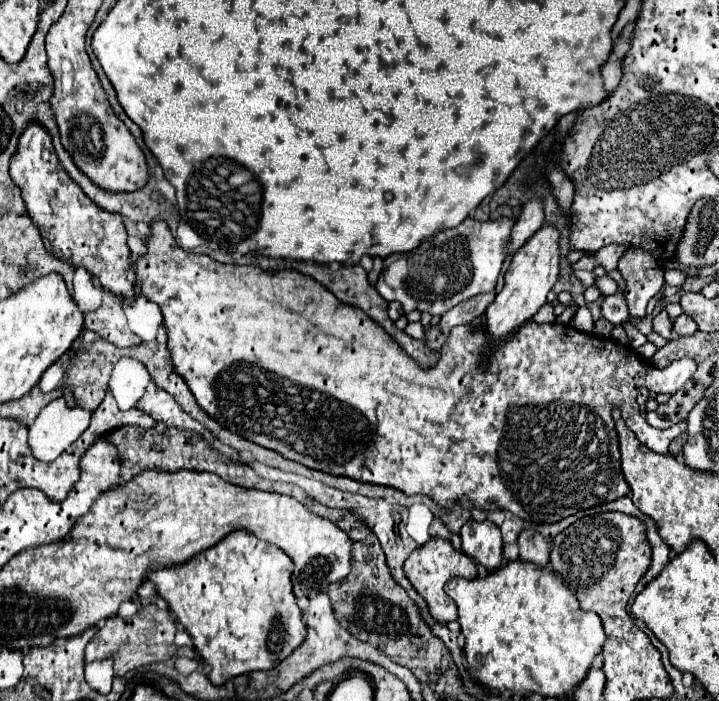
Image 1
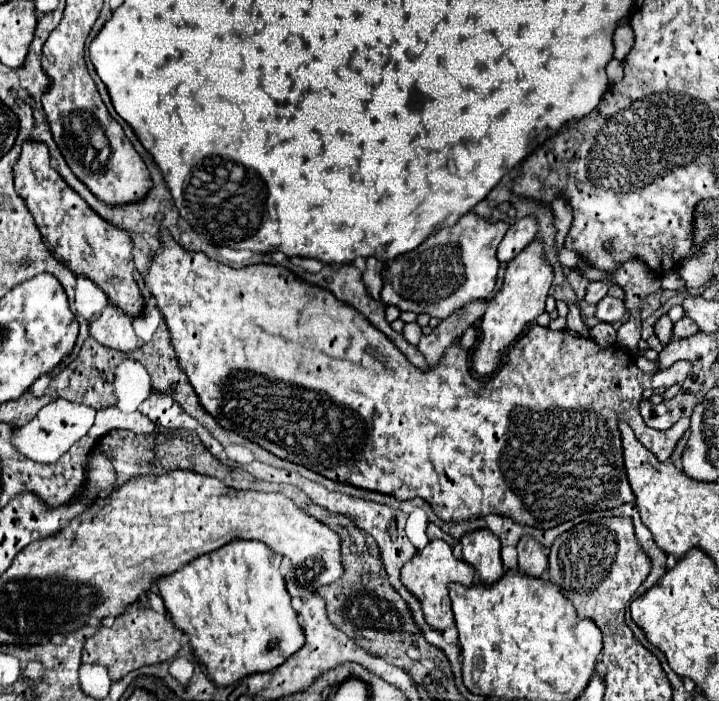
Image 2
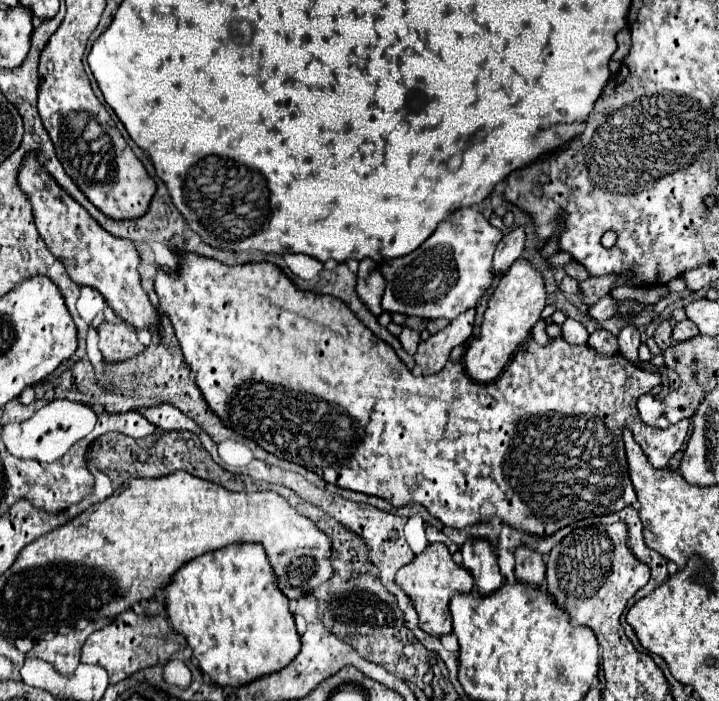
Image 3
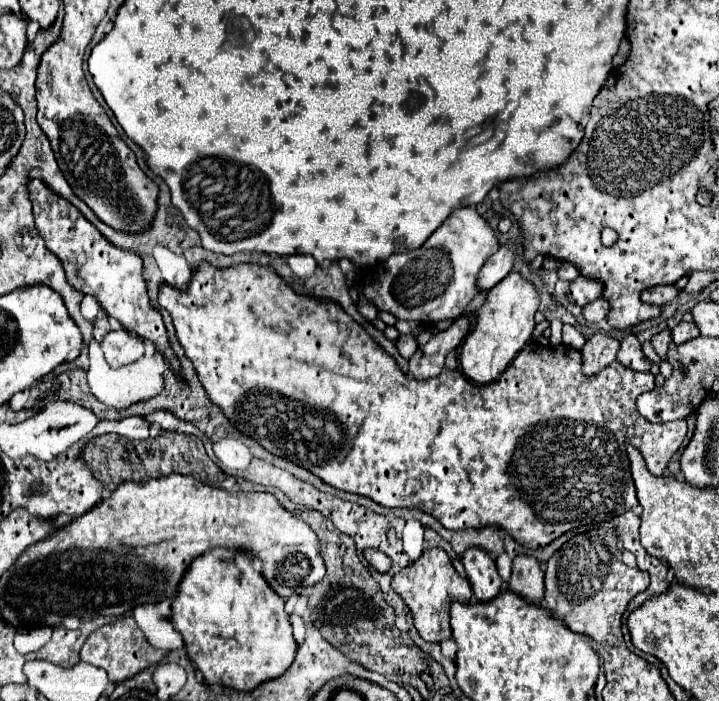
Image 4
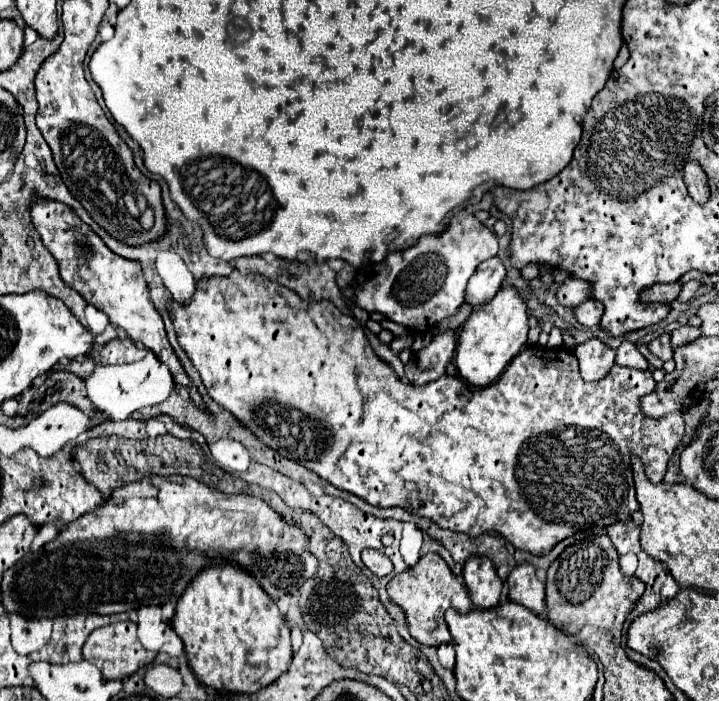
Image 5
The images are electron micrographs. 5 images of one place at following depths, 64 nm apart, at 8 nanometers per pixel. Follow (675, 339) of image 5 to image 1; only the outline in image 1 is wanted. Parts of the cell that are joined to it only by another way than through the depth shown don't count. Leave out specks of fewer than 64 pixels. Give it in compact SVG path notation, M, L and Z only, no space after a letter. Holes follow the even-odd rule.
M680 314L676 320L674 320L674 332L678 334L678 336L690 336L692 332L696 332L698 330L698 326L696 326L696 322L688 316L688 314Z

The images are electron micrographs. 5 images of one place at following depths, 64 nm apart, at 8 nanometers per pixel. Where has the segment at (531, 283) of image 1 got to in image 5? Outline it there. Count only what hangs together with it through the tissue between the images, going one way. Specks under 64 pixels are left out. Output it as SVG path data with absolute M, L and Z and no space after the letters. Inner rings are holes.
M502 284L496 296L490 302L476 308L460 330L454 356L458 374L472 386L492 384L512 362L512 358L522 350L522 346L526 346L528 330L528 302L522 298L516 286Z

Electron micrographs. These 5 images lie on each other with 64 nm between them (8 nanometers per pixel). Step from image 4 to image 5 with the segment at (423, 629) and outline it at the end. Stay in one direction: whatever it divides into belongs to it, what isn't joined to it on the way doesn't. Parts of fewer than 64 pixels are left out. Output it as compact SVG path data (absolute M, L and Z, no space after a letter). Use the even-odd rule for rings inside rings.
M436 552L424 554L416 566L404 570L402 574L392 576L388 584L388 594L390 600L400 604L404 608L406 620L410 624L410 634L420 642L428 646L440 646L450 642L448 636L448 624L444 620L444 612L454 606L460 612L468 612L472 608L472 600L468 590L464 588L462 582L452 574L450 566L444 562L444 558Z

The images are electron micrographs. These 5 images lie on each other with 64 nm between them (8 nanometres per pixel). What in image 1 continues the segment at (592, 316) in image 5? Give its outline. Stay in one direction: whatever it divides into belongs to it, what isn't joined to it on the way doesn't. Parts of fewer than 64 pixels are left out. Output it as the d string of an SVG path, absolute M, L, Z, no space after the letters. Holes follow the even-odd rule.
M601 266L597 267L594 273L596 277L608 274L608 276L612 276L612 279L618 283L618 291L616 294L606 296L606 300L602 302L602 316L604 316L606 320L610 320L614 326L626 324L626 322L630 320L630 312L628 312L628 304L626 304L626 296L624 296L624 286L626 286L626 282L624 282L622 274L620 274L617 269L608 273Z

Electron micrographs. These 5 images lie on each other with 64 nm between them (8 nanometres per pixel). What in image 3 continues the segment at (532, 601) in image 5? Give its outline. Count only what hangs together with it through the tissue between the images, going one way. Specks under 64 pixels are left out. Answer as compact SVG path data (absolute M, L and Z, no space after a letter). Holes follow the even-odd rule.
M518 546L516 548L516 580L524 582L524 584L532 584L532 586L540 586L544 582L546 576L546 562L542 558L542 554L538 554L536 550L528 548L528 546Z

